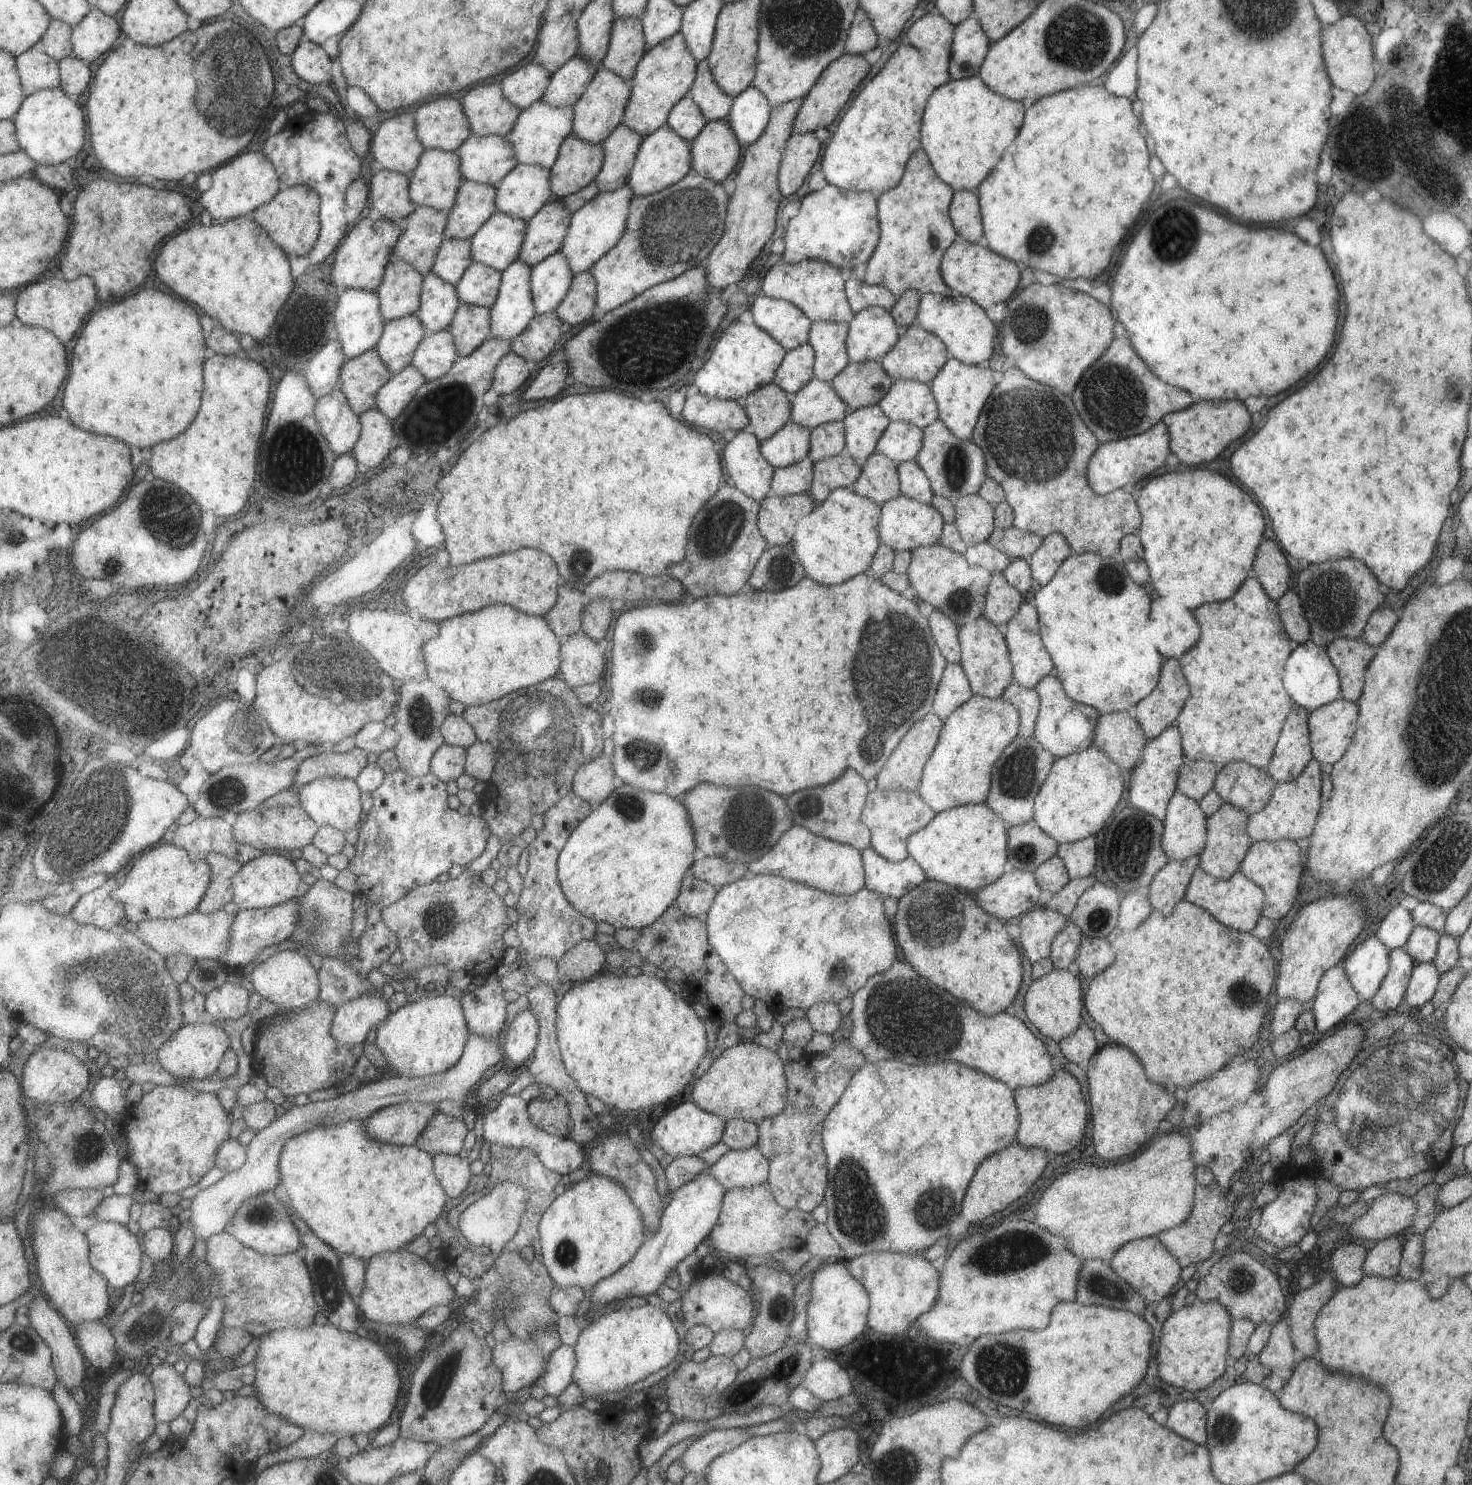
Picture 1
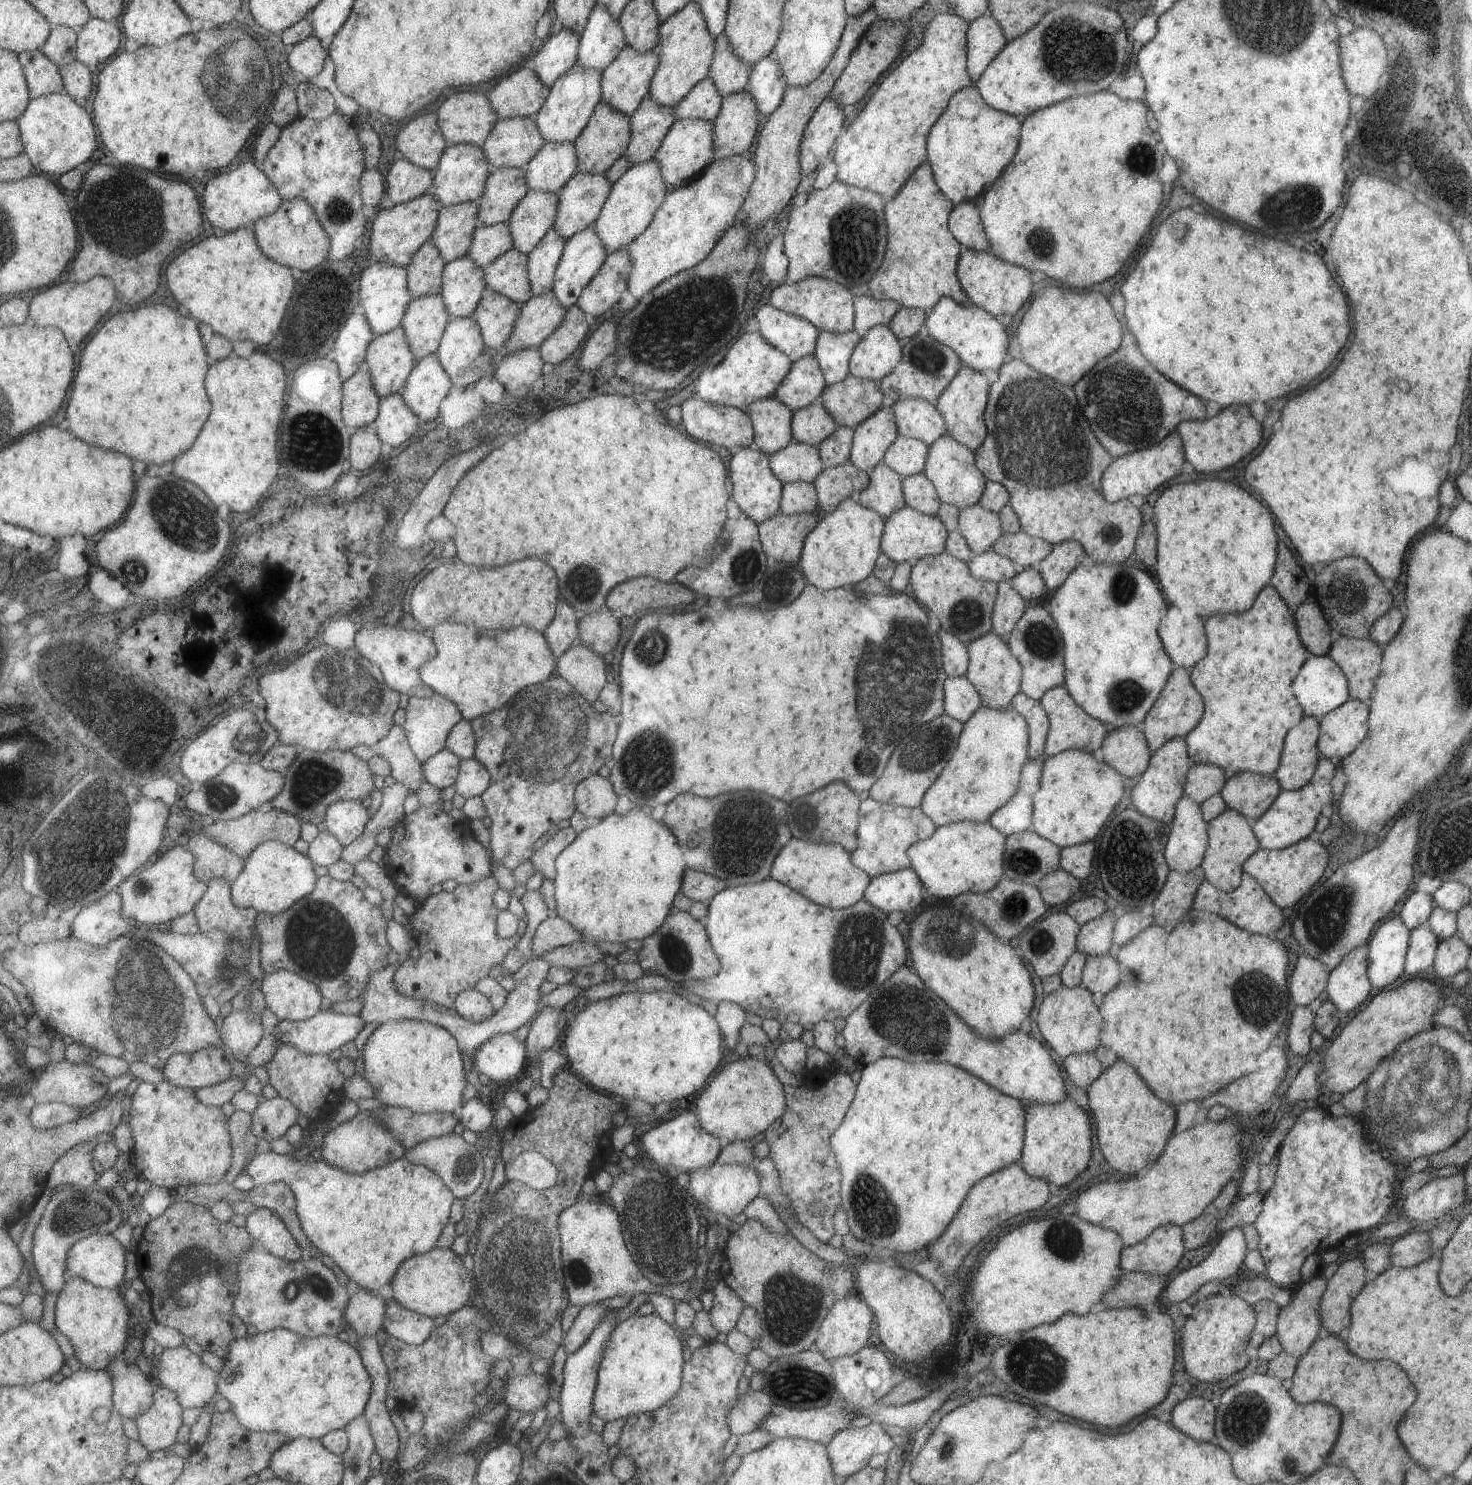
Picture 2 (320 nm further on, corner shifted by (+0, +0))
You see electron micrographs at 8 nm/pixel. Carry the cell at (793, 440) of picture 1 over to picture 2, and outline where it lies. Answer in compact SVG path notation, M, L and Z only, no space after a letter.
M792 439L788 446L768 456L771 473L781 485L802 481L812 483L822 470L817 447L796 442Z

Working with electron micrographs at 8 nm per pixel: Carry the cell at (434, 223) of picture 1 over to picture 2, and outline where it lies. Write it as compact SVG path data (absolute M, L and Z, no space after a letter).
M477 202L443 207L432 242L449 263L469 255L472 235L481 226Z

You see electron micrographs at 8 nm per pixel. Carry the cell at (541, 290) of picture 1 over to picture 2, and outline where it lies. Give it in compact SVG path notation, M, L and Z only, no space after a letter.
M592 225L573 234L565 242L563 253L554 273L551 290L554 298L565 308L576 305L577 298L581 295L583 288L589 284L607 256L606 249L602 246L601 240L598 239Z

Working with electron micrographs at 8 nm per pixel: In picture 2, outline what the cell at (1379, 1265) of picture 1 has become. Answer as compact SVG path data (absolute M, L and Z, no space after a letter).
M1409 1230L1405 1235L1390 1240L1392 1267L1413 1267L1433 1256L1428 1232Z

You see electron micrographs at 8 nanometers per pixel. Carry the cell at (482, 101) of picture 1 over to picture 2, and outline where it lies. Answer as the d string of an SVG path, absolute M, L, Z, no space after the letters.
M523 65L519 70L501 78L494 88L486 92L488 102L492 104L498 119L531 118L543 105L549 88L539 82L539 78L533 74L530 65Z

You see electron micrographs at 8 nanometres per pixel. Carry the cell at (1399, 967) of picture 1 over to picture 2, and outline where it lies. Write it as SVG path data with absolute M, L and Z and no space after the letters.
M1427 924L1410 931L1408 950L1404 961L1406 978L1428 973L1436 954L1438 942Z

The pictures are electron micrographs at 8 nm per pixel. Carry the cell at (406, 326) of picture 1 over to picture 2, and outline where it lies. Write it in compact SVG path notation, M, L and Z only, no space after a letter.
M442 294L417 297L411 302L407 315L403 320L402 328L407 332L409 345L418 362L438 352L451 319L452 317L448 312L448 307Z

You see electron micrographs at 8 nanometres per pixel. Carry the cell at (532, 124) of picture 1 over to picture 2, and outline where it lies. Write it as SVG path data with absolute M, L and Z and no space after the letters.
M575 64L553 82L549 87L547 98L533 120L537 134L541 134L543 142L573 142L581 134L581 130L585 128L589 116L593 113L593 108L601 101L599 78L601 76L597 70L581 70Z

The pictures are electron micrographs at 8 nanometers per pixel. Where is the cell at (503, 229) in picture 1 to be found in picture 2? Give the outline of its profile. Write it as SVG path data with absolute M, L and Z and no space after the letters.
M529 190L524 199L513 210L506 223L512 248L528 254L553 226L557 213L557 196L551 192Z

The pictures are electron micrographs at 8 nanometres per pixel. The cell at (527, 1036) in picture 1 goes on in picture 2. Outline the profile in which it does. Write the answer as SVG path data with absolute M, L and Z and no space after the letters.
M496 1033L475 1050L471 1069L474 1075L484 1074L489 1077L493 1085L499 1081L511 1081L525 1069L525 1048L524 1043L517 1041L512 1033Z

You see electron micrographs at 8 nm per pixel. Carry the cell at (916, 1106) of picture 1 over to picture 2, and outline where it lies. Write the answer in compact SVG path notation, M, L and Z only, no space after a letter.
M884 1057L873 1063L863 1065L860 1072L861 1078L856 1085L855 1095L847 1108L847 1112L845 1112L845 1117L829 1138L829 1146L833 1152L839 1174L841 1174L841 1180L839 1180L840 1207L847 1215L847 1226L851 1235L855 1239L871 1245L873 1255L876 1255L883 1248L896 1253L917 1253L928 1247L929 1242L939 1239L977 1180L1001 1170L1009 1164L1019 1164L1021 1148L1023 1147L1026 1105L1015 1098L1011 1098L1011 1096L1005 1096L1005 1094L994 1090L973 1074L949 1064L937 1064L937 1062L909 1064L905 1060Z

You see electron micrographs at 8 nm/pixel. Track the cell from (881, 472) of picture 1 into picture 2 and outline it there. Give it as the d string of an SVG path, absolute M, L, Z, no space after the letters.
M880 462L868 472L868 486L854 498L861 506L877 512L885 520L906 506L901 480L897 472Z

